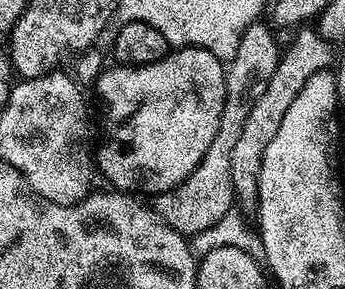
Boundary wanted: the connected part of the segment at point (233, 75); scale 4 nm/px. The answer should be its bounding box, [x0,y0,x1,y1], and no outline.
[155,20,283,236]

